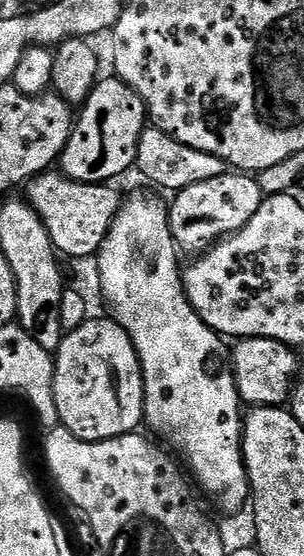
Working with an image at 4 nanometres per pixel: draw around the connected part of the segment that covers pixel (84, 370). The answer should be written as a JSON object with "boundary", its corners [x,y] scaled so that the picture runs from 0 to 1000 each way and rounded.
{"boundary":[[[368,570],[289,572],[260,592],[224,597],[181,633],[174,656],[181,728],[194,736],[197,766],[217,768],[247,786],[289,797],[352,793],[378,786],[434,782],[467,766],[477,752],[477,687],[451,629],[431,606]]]}

